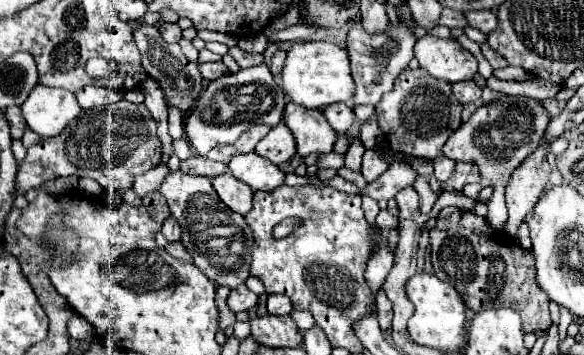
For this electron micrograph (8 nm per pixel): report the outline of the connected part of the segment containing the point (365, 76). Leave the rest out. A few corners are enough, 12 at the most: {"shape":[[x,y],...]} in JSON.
{"shape":[[407,21],[369,35],[351,23],[355,105],[377,105],[413,59]]}

